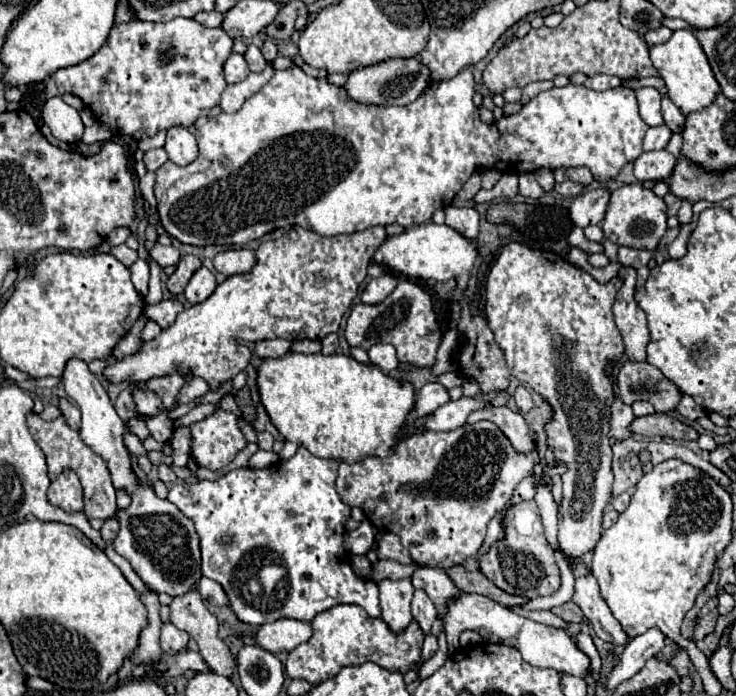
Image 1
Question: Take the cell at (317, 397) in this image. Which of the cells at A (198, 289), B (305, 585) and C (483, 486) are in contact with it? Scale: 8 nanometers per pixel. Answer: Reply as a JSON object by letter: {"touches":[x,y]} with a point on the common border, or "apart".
{"A":"apart","B":{"touches":[317,455]},"C":{"touches":[373,455]}}

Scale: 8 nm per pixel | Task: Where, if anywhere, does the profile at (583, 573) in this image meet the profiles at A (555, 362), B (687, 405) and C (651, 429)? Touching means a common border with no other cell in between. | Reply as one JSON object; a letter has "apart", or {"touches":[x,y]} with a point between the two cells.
{"A":{"touches":[572,556]},"B":"apart","C":"apart"}

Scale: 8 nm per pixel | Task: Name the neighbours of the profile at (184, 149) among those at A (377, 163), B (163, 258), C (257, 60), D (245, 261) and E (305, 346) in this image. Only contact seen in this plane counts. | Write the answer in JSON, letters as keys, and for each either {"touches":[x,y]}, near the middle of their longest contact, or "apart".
{"A":{"touches":[191,161]},"B":"apart","C":"apart","D":"apart","E":"apart"}

